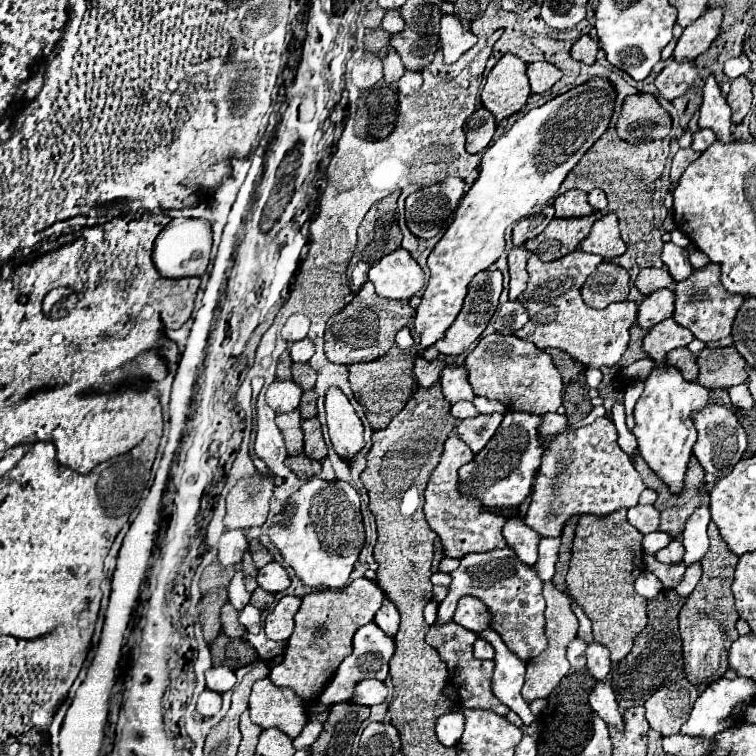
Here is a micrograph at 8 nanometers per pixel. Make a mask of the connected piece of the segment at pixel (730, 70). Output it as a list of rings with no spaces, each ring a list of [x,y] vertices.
[[[741,54],[737,58],[731,58],[731,60],[725,62],[725,76],[729,76],[731,80],[737,78],[737,76],[743,76],[743,74],[749,72],[749,66],[751,66],[751,62],[745,54]]]

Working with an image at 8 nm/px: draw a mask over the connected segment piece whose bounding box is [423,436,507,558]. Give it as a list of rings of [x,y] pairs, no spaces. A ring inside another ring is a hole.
[[[449,436],[441,454],[441,462],[431,472],[427,490],[425,490],[425,520],[429,528],[441,538],[441,544],[445,548],[445,556],[451,558],[463,558],[471,552],[489,552],[495,548],[505,548],[505,538],[501,534],[501,528],[505,524],[505,516],[491,512],[481,506],[477,500],[469,500],[459,492],[459,476],[457,470],[473,460],[473,452],[465,442],[461,442],[457,436]]]

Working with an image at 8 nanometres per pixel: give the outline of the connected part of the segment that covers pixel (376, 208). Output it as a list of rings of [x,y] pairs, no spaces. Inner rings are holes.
[[[399,192],[371,206],[359,226],[359,242],[349,270],[355,268],[357,262],[375,264],[401,246],[401,230],[397,224],[397,198]]]

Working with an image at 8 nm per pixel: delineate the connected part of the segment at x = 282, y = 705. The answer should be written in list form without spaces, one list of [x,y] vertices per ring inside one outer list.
[[[269,678],[257,680],[249,698],[251,720],[265,728],[279,728],[289,738],[297,738],[307,722],[301,698],[289,688],[273,686]]]

